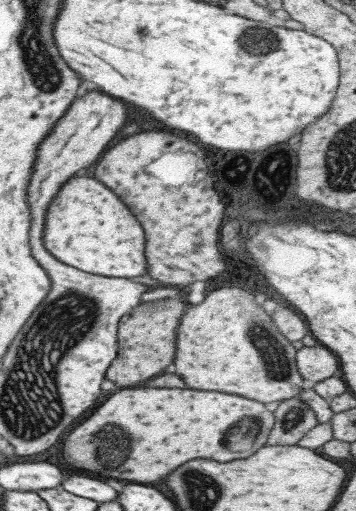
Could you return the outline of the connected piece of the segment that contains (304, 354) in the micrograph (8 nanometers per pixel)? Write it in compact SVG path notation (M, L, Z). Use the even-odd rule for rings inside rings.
M320 344L300 348L295 357L297 371L310 385L339 374L340 362L337 355Z

